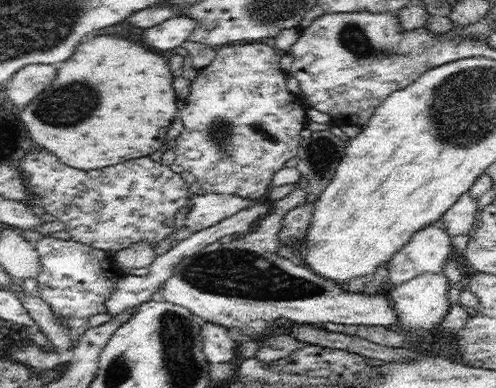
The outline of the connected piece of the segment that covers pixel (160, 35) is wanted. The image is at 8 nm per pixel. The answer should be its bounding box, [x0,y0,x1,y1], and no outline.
[143,17,197,51]

